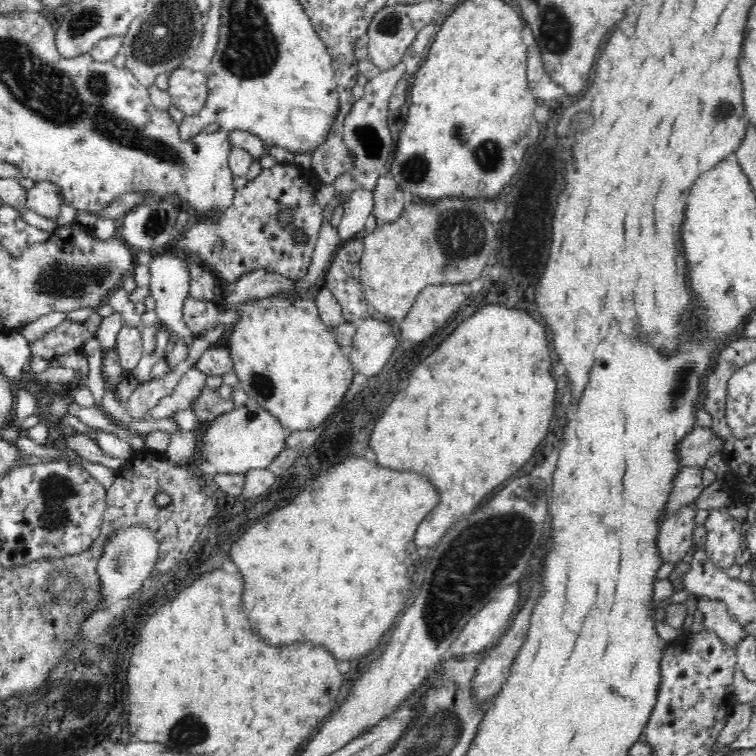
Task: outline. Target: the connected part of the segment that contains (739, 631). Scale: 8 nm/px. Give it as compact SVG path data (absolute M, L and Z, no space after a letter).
M698 599L697 607L702 614L702 626L714 632L726 648L734 648L746 638L745 626L728 609L722 610L721 600Z

